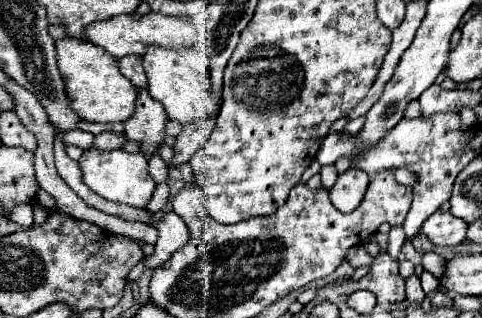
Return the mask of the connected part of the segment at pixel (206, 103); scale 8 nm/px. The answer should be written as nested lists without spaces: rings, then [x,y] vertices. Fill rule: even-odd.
[[[202,43],[198,47],[190,47],[184,51],[148,47],[148,51],[144,55],[144,69],[146,69],[146,77],[148,77],[146,89],[152,99],[162,103],[170,121],[178,121],[180,125],[206,123],[210,117],[218,115],[220,99],[216,99],[212,95],[210,59],[208,59],[208,49]]]

